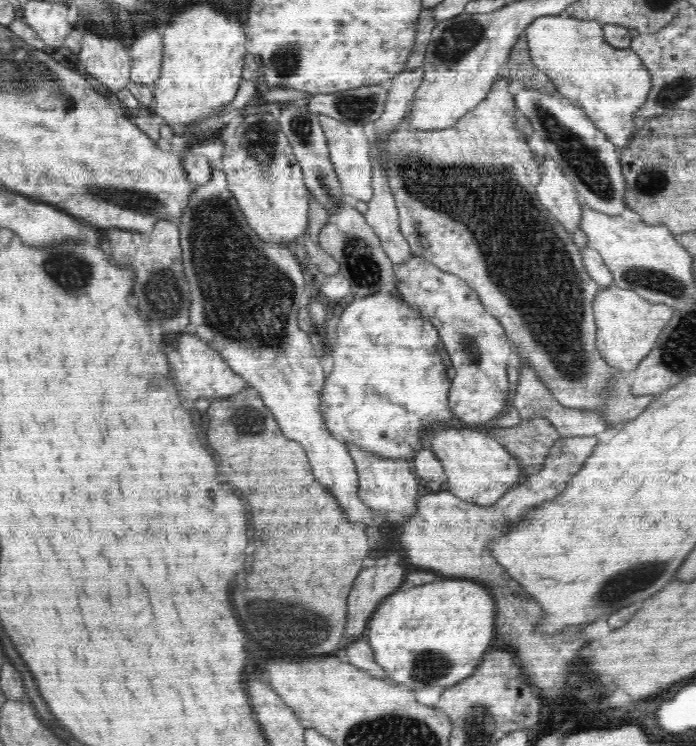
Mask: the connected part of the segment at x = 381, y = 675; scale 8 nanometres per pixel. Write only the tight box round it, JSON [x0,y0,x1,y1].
[336,638,388,680]

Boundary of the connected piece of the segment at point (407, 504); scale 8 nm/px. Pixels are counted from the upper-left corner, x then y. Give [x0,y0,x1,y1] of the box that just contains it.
[348,446,418,520]

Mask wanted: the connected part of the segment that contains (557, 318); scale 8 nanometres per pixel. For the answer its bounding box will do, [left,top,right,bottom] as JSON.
[376,78,656,428]

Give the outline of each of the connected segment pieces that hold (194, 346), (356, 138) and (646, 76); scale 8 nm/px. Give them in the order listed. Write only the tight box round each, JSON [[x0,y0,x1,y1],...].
[[176,332,247,405],[319,115,373,203],[524,15,652,151]]

